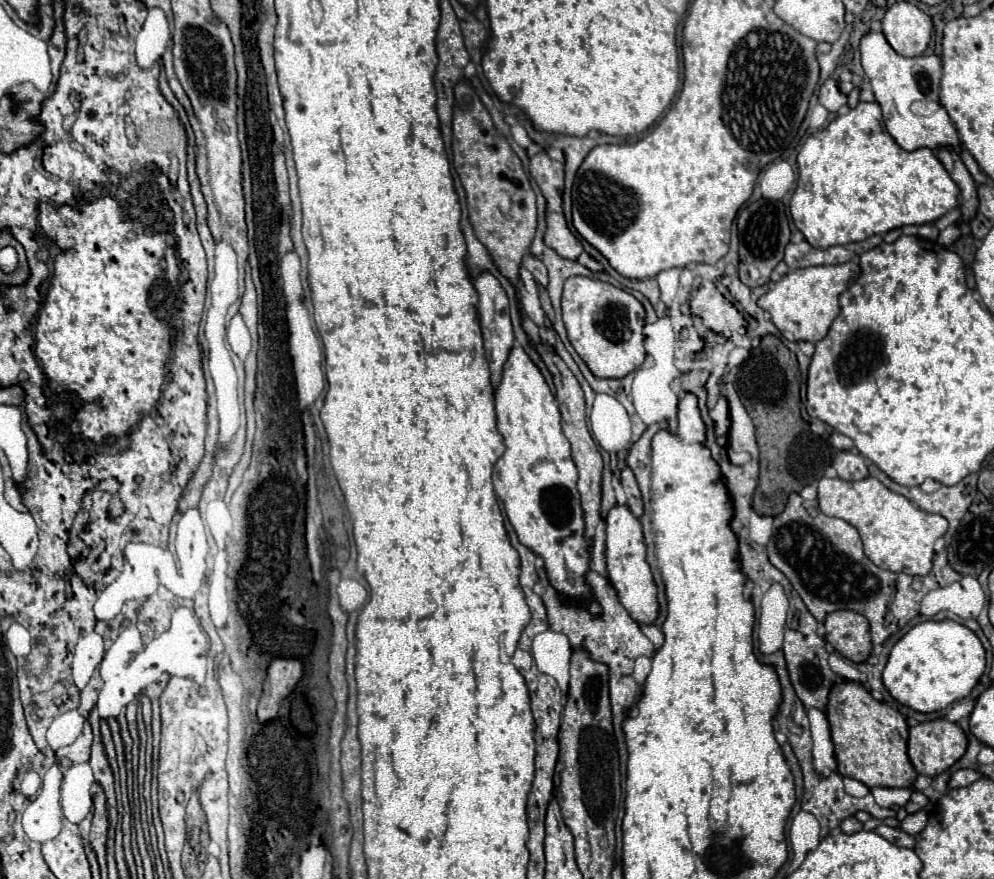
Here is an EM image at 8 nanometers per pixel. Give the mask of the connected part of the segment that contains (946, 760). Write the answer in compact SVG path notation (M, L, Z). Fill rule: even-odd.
M927 720L909 728L907 756L919 774L937 776L949 770L967 750L963 730L947 720Z

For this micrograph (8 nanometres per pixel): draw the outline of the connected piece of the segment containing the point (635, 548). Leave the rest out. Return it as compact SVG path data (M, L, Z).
M613 506L605 518L605 548L607 548L607 574L613 588L619 594L621 604L629 610L631 618L637 622L651 624L657 618L657 586L653 582L649 564L645 562L645 544L641 522L629 512L627 506Z

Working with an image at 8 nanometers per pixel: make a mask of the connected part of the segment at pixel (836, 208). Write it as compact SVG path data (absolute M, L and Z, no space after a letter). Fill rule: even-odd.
M859 102L855 108L851 108L849 112L837 116L827 128L811 134L807 138L807 142L803 144L801 152L797 154L797 166L799 166L799 184L793 192L793 198L791 198L791 216L793 216L793 222L795 226L803 232L803 236L807 238L807 242L815 248L829 248L829 246L837 246L837 244L851 244L851 242L859 242L859 240L865 240L869 236L875 236L875 234L885 234L893 228L901 228L901 226L907 226L907 224L929 224L929 222L935 222L939 220L943 214L947 214L949 210L953 210L957 206L957 194L959 194L959 188L957 184L951 180L951 176L945 172L945 166L937 160L935 152L931 148L917 148L913 152L907 152L903 150L893 138L891 134L885 130L885 122L883 122L883 116L881 116L881 108L877 102Z

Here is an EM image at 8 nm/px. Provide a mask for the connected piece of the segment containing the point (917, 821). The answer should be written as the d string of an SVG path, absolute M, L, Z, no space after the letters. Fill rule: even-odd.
M921 810L921 812L909 814L909 816L901 822L901 828L903 828L907 834L915 836L915 834L919 834L919 832L925 828L925 824L927 824L927 812Z

